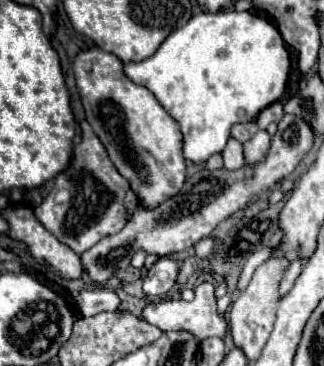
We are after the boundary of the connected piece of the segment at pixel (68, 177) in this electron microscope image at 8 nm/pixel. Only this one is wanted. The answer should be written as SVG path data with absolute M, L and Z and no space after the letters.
M84 121L82 141L74 147L70 167L56 177L52 191L34 209L34 215L60 243L66 243L74 253L82 255L102 237L118 233L126 225L128 213L124 207L124 197L128 189L130 183L126 183L114 163L110 163L106 147L102 147L98 135L94 135L92 127Z

